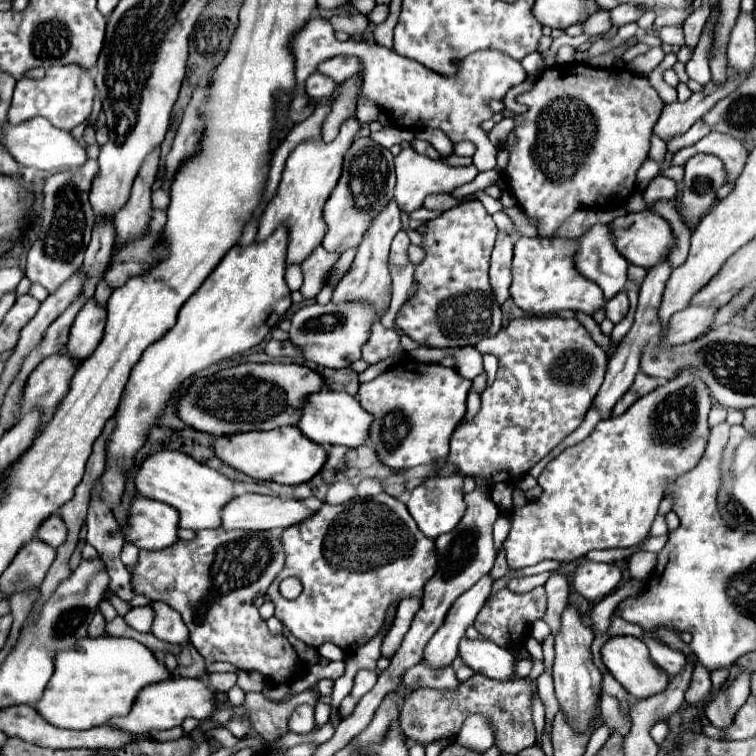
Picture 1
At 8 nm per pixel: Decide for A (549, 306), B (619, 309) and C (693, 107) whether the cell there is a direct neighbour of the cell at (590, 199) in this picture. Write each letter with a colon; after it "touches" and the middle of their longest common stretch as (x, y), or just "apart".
A: touches (546, 236)
B: apart
C: touches (657, 119)

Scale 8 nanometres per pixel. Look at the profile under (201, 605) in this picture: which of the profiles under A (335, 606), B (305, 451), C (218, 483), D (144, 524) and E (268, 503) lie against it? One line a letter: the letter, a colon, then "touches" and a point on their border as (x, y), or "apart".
A: touches (283, 565)
B: apart
C: touches (208, 528)
D: touches (159, 549)
E: touches (242, 529)

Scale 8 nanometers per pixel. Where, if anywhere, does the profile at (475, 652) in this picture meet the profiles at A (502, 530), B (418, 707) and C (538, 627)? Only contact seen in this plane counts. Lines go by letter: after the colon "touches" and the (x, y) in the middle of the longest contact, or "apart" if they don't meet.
A: apart
B: touches (492, 678)
C: apart

